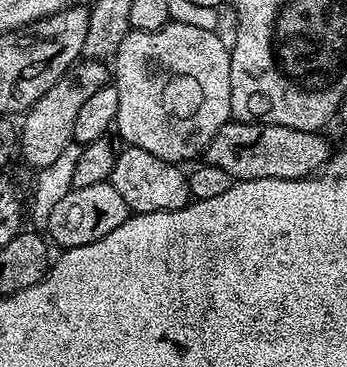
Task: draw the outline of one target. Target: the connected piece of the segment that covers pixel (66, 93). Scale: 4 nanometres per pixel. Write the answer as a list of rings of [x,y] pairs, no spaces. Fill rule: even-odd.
[[[100,61],[73,63],[69,71],[49,91],[42,93],[38,102],[28,108],[23,116],[24,124],[19,124],[18,127],[18,155],[32,169],[50,165],[62,154],[62,149],[66,149],[73,142],[74,121],[78,118],[83,103],[94,93],[98,93],[98,89],[109,86],[110,71],[104,67],[107,66]]]

